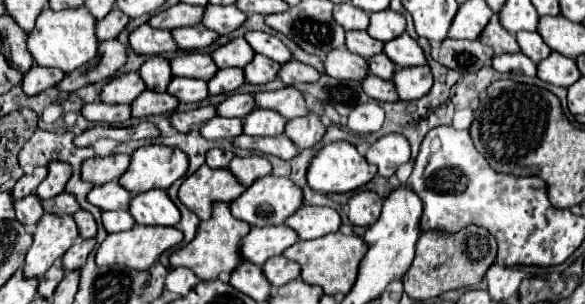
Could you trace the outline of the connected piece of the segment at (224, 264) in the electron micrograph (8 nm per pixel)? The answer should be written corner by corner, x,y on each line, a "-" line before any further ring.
214,203
212,217
208,221
200,221
198,233
192,243
184,245
182,249
170,255
172,267
188,267
192,269
202,281
220,279
222,275
228,277
240,263
240,241
250,233
250,225
246,221
236,219
226,203

